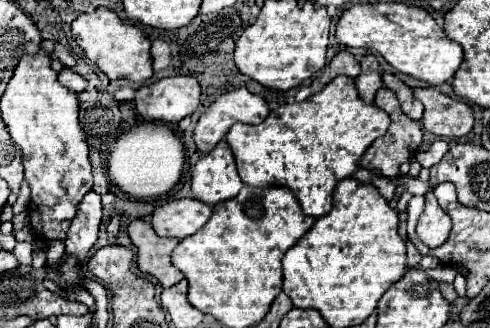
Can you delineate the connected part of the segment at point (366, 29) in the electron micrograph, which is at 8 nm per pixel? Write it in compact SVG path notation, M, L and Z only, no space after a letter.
M400 2L352 4L342 12L336 24L336 38L344 46L376 50L398 72L424 80L432 86L450 80L462 62L462 46L450 40L426 10Z

